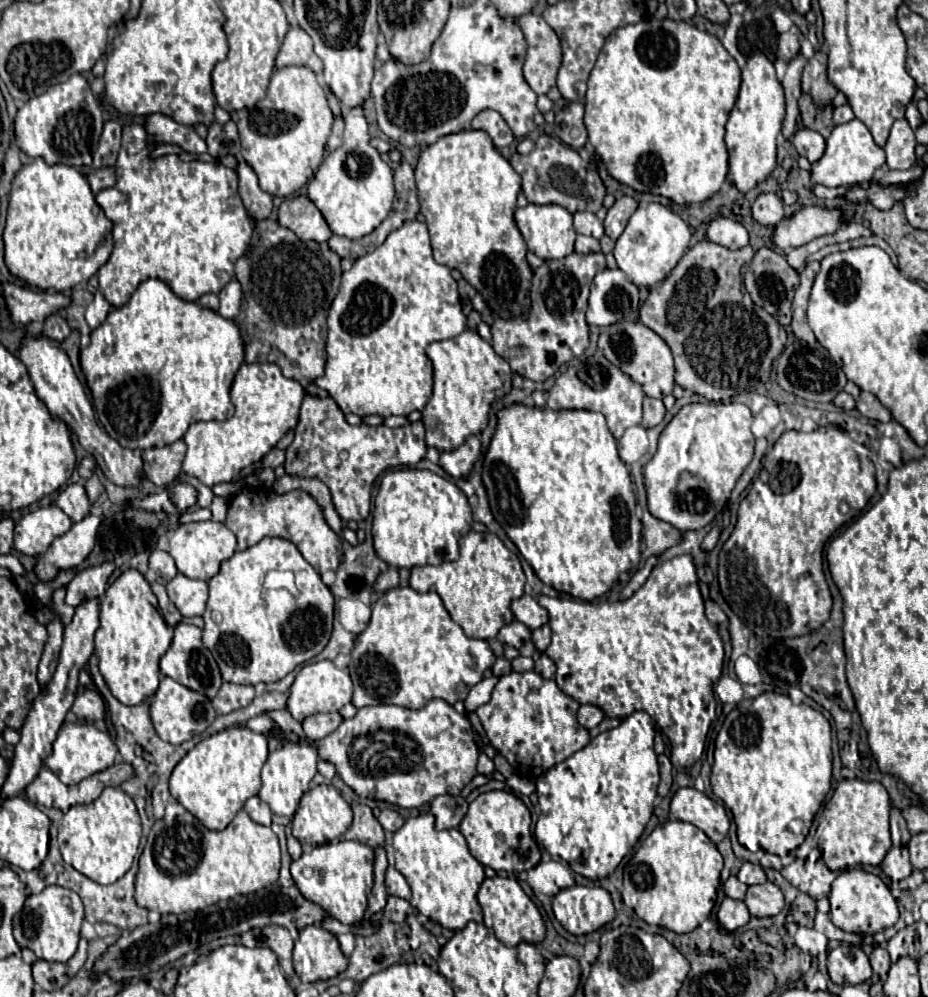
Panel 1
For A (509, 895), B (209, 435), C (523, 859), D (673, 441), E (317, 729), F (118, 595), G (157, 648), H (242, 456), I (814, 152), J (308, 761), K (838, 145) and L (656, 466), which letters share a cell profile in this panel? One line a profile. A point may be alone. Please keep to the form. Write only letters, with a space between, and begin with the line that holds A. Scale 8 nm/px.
A
B H
C
D L
E
F G
I
J
K

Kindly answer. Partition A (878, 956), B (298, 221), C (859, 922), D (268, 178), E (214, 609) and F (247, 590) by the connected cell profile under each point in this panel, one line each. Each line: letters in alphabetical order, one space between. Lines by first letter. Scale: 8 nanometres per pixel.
A
B
C
D
E F

